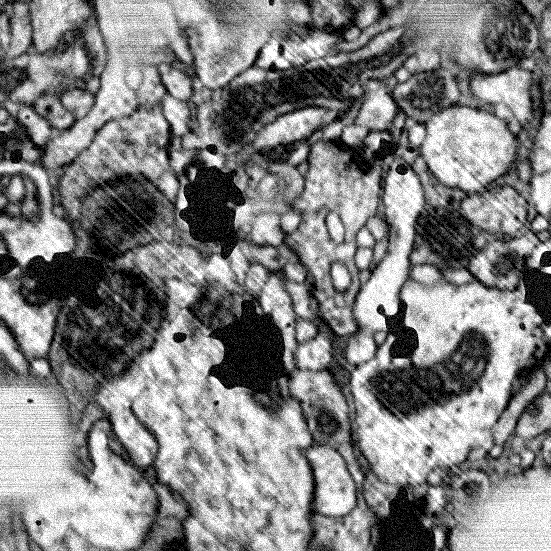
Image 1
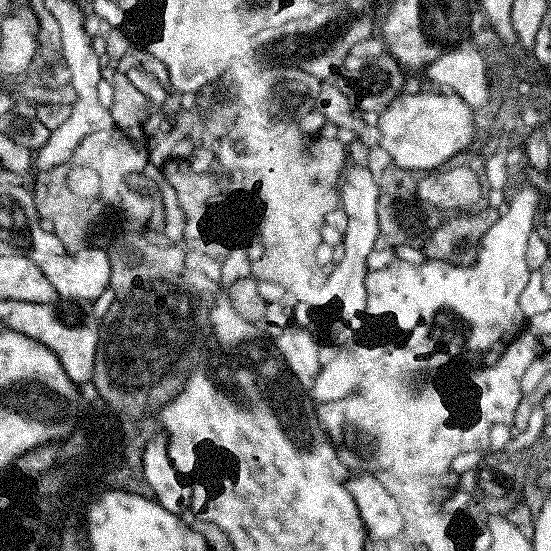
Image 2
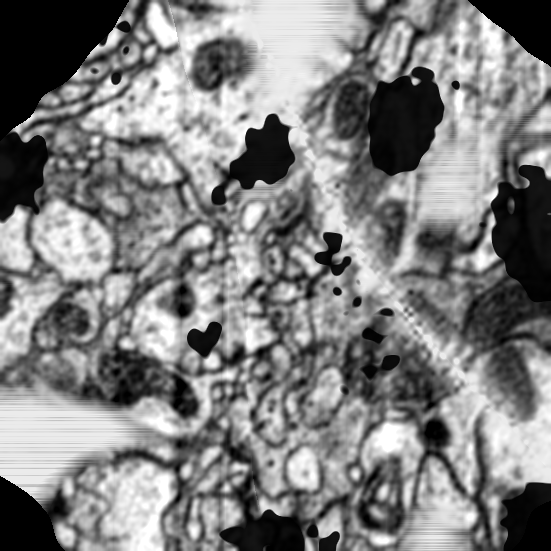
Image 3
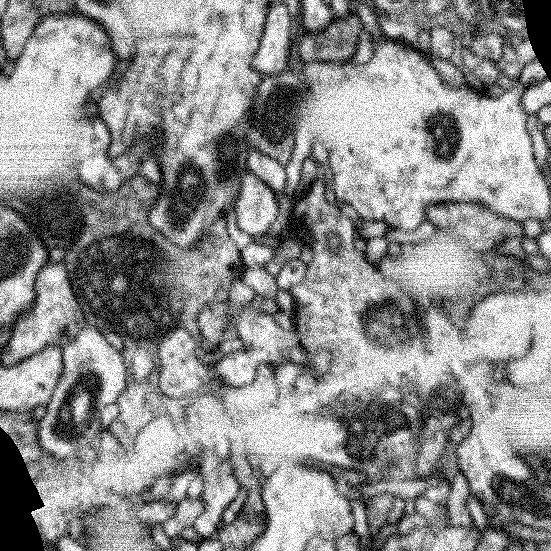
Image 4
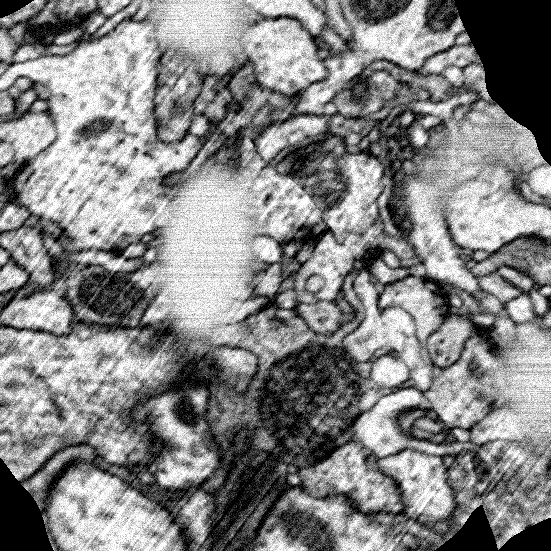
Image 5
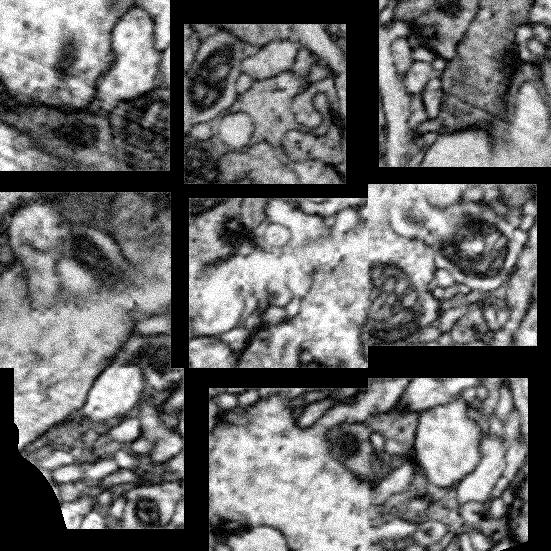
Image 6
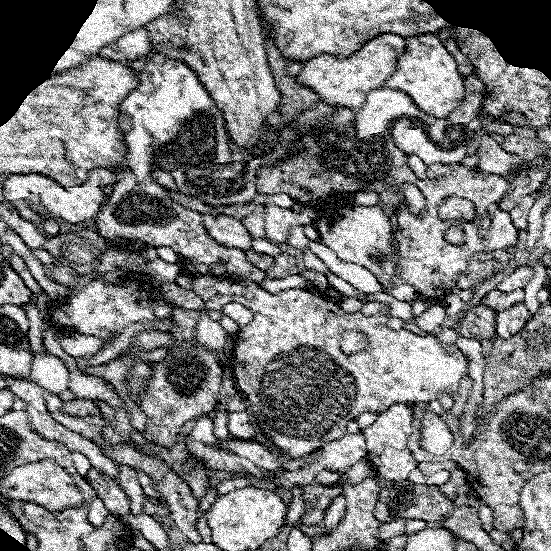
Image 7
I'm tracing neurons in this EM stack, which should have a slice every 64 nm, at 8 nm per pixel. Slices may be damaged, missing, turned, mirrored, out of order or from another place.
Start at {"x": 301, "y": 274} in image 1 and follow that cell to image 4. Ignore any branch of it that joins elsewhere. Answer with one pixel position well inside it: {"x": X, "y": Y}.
{"x": 293, "y": 272}

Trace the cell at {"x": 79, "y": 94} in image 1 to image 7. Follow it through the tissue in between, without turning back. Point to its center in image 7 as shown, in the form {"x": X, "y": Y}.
{"x": 516, "y": 280}

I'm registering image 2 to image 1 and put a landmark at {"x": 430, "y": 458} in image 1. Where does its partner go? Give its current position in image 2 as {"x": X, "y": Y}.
{"x": 456, "y": 448}

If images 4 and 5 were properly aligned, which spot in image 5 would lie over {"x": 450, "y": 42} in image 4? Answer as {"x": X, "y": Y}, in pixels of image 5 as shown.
{"x": 2, "y": 144}

